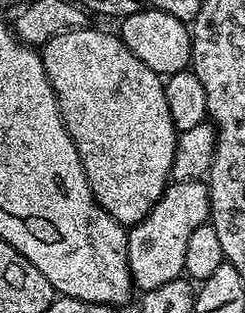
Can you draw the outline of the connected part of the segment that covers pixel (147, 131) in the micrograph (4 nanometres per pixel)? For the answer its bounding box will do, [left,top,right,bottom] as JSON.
[42,29,178,228]

